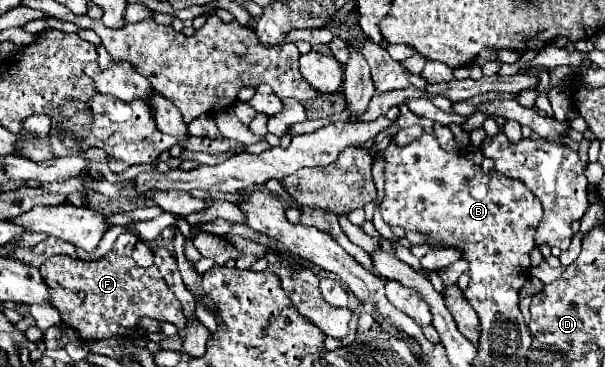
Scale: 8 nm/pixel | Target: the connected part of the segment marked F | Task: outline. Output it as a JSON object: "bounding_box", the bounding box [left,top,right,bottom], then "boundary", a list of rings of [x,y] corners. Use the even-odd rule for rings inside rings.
{"bounding_box":[38,252,186,342],"boundary":[[[114,252],[90,262],[60,254],[48,258],[38,270],[48,286],[50,300],[54,308],[58,308],[62,322],[76,330],[86,342],[124,336],[128,328],[138,326],[142,316],[158,322],[170,322],[178,330],[186,328],[186,316],[182,314],[178,298],[174,298],[174,292],[170,292],[154,264],[140,268],[132,258],[118,256]],[[78,292],[86,294],[84,300],[78,298]]]}

